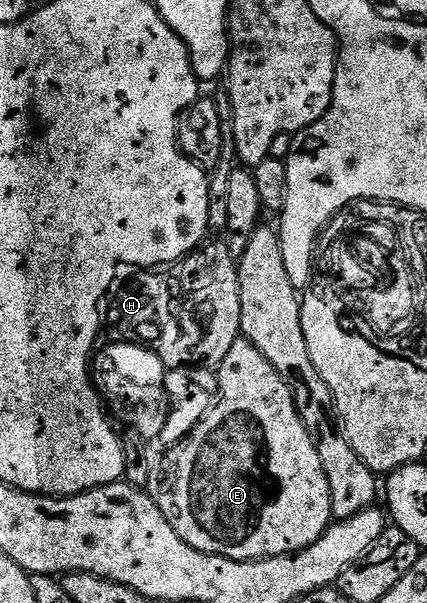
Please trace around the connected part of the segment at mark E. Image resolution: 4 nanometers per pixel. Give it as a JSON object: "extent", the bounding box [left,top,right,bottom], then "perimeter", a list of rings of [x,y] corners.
{"extent":[146,337,333,563],"perimeter":[[[243,337],[234,341],[230,353],[226,354],[225,359],[218,365],[218,376],[219,392],[214,406],[180,443],[169,446],[164,451],[165,455],[160,460],[155,460],[154,474],[148,478],[146,488],[148,495],[154,501],[154,505],[158,505],[158,509],[162,509],[162,517],[166,517],[166,521],[170,521],[174,533],[178,533],[178,537],[182,537],[182,541],[186,541],[186,545],[207,555],[217,555],[248,563],[252,559],[278,559],[286,555],[295,555],[297,551],[304,551],[326,534],[333,518],[330,509],[330,481],[326,481],[326,473],[322,469],[322,461],[318,457],[316,440],[308,432],[306,425],[302,425],[302,417],[296,408],[292,389],[274,369],[274,365],[270,365],[270,361],[266,361],[266,357],[262,357],[262,353],[258,349],[254,349],[252,342]]]}

